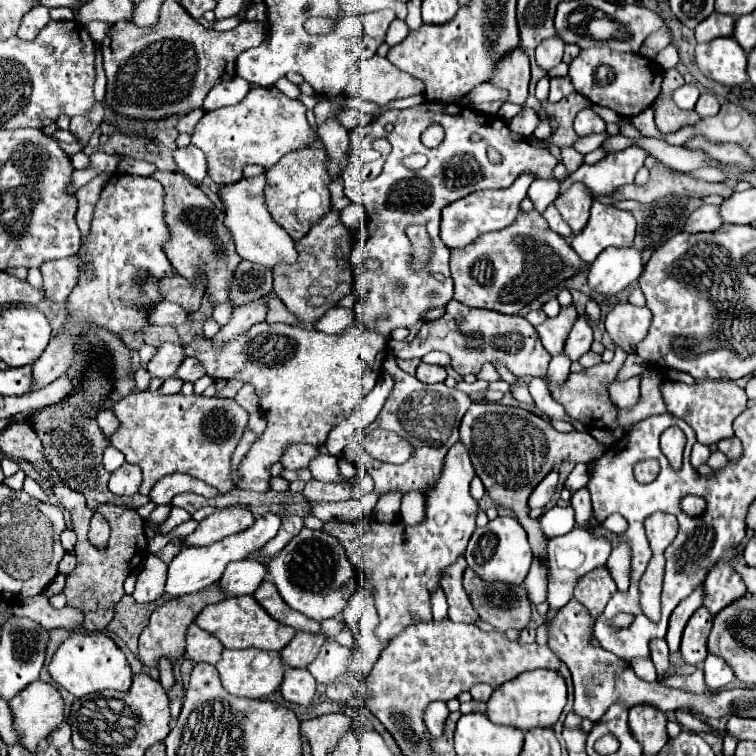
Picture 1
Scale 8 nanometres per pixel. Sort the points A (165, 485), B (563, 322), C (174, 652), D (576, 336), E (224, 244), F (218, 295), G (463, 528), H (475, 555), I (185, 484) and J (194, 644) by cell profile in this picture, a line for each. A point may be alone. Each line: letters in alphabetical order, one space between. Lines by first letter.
A I
B
C
D
E F
G
H
J

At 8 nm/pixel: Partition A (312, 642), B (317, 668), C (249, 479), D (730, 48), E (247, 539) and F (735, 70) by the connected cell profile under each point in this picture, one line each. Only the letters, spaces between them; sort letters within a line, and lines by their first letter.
A
B
C
D F
E

